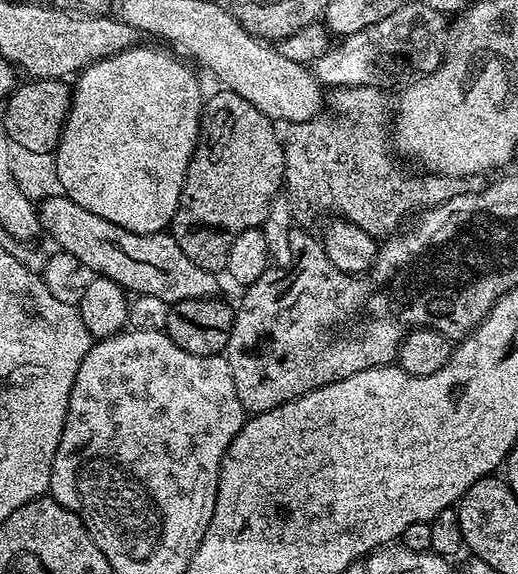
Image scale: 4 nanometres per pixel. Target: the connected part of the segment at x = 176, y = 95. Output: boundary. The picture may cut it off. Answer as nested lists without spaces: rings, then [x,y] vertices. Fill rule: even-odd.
[[[142,47],[129,48],[82,69],[78,85],[72,88],[70,114],[62,126],[55,166],[61,191],[72,202],[108,218],[108,222],[116,222],[116,226],[124,226],[124,230],[150,236],[169,229],[170,219],[176,214],[188,162],[198,144],[204,91],[193,70],[172,53]]]

